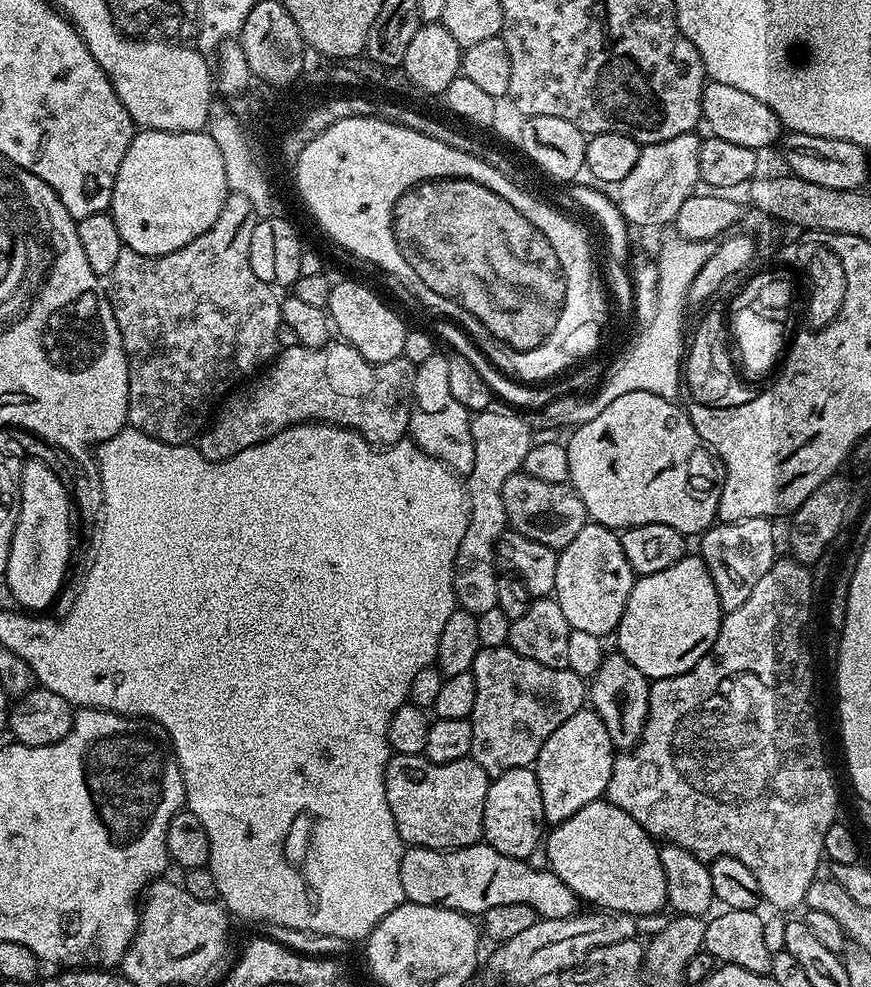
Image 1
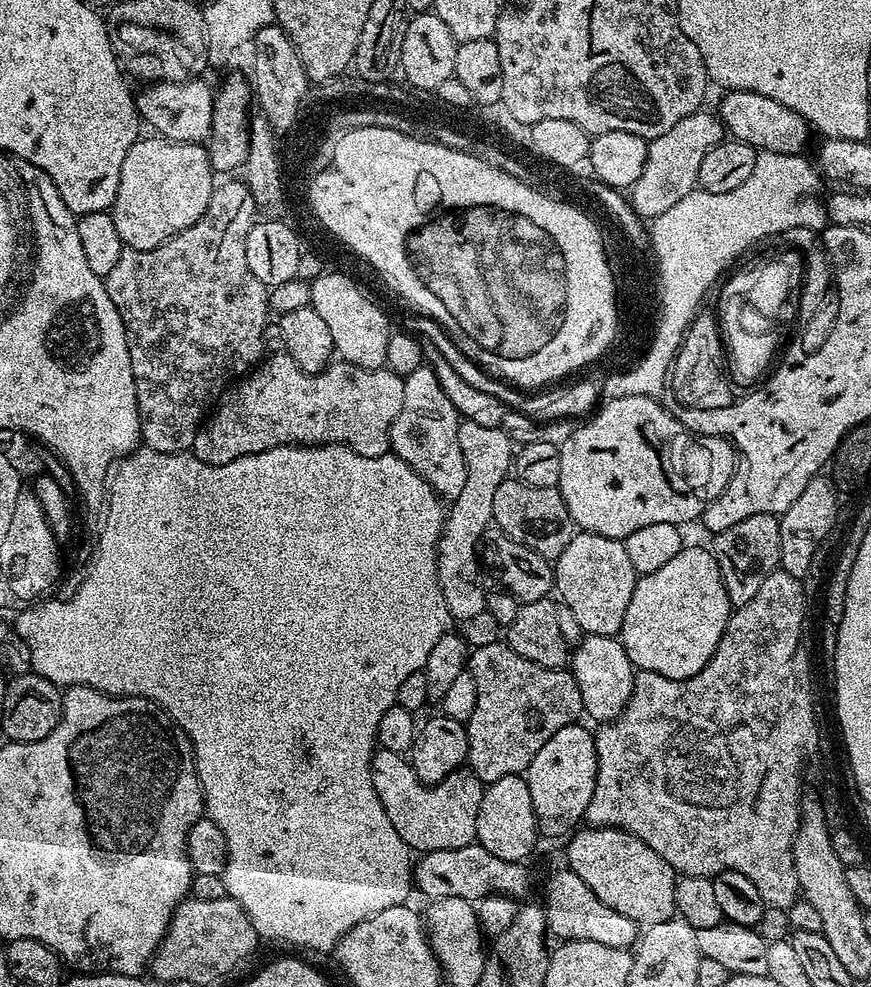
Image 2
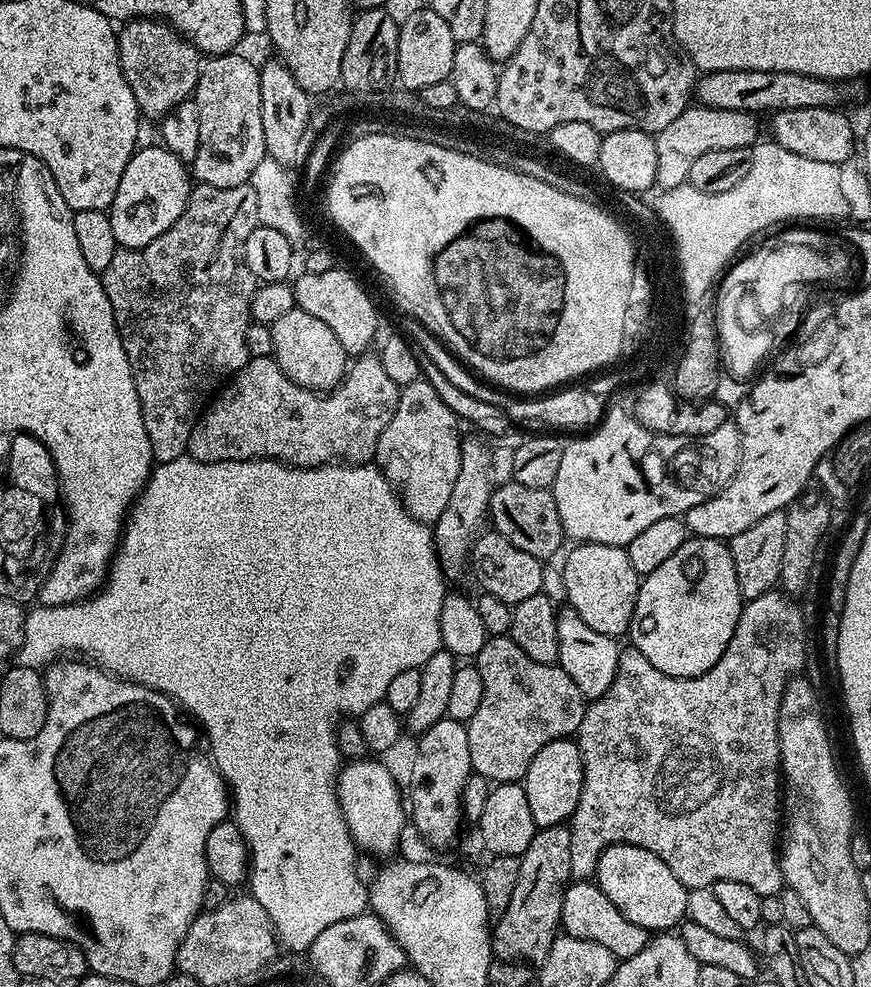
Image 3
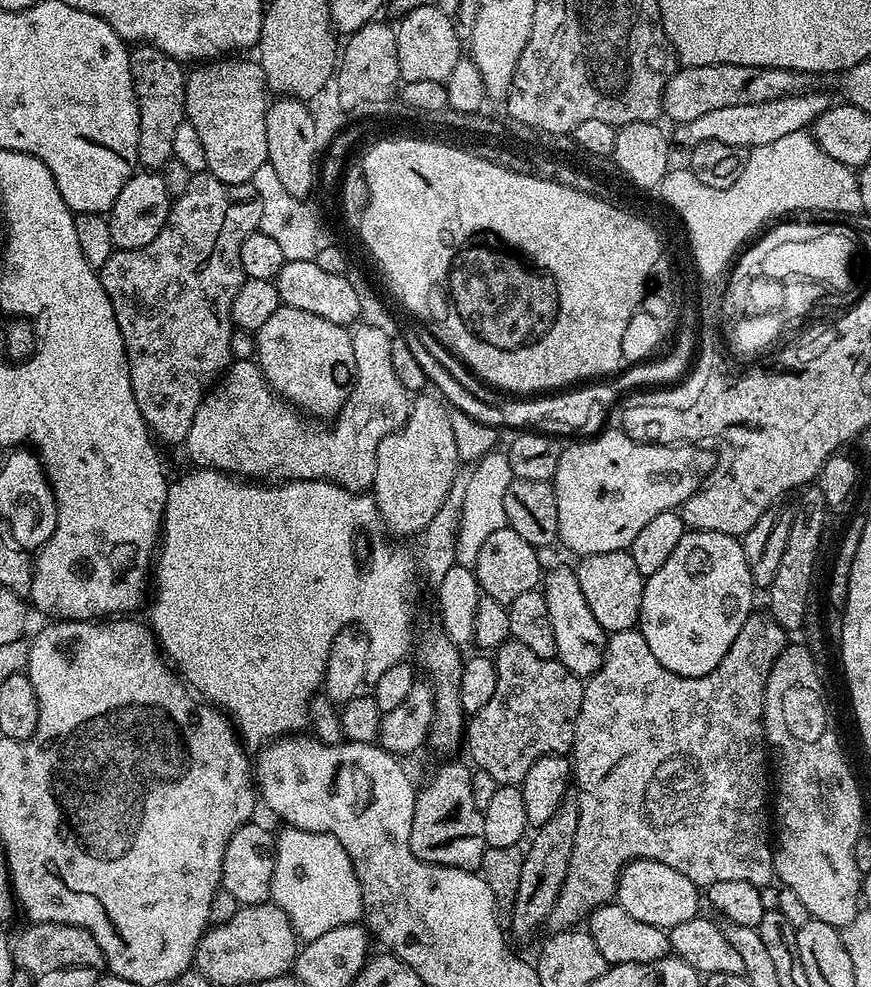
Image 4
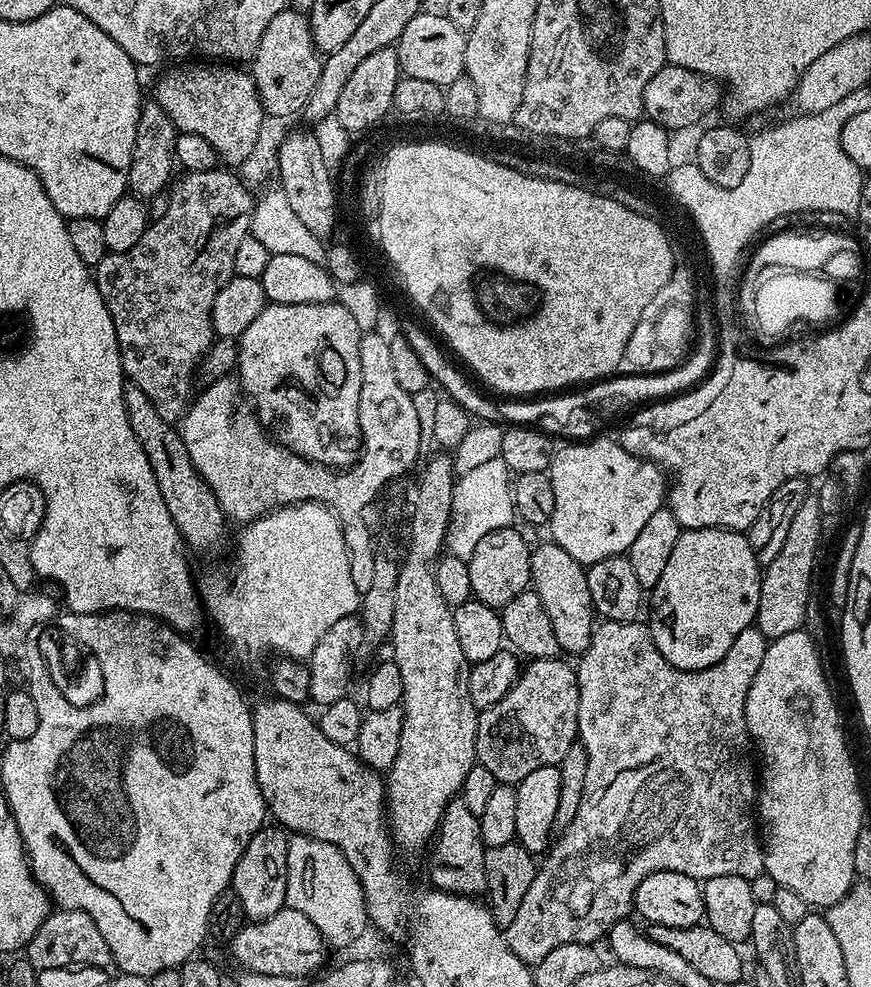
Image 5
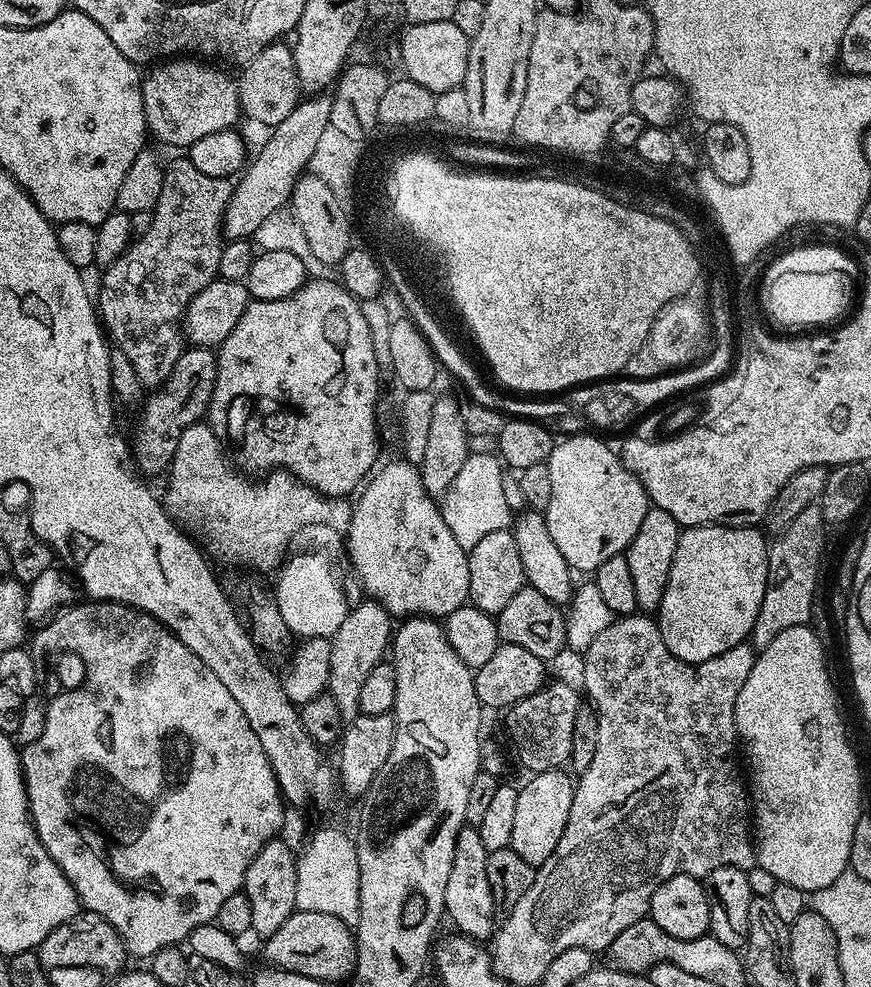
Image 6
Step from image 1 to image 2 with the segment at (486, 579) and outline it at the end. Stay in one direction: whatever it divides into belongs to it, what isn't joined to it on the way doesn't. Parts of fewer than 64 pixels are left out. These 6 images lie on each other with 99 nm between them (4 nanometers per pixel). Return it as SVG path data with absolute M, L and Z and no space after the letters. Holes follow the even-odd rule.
M472 424L472 436L468 430L461 433L461 444L464 450L466 464L466 483L462 486L461 493L451 501L444 518L444 533L436 547L435 568L438 570L438 582L442 586L442 598L446 598L446 606L450 610L453 621L463 622L482 614L488 606L489 589L484 588L485 569L480 562L479 546L485 532L489 531L494 514L494 494L504 480L509 479L510 469L514 464L514 443L509 433L503 427L480 426Z

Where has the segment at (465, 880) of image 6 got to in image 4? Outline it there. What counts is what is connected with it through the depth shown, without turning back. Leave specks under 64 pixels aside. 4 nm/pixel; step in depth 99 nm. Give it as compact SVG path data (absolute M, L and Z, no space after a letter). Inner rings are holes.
M452 760L442 765L429 778L428 785L417 791L414 818L410 826L410 850L419 861L477 871L487 848L484 813L474 802L473 769L465 764Z

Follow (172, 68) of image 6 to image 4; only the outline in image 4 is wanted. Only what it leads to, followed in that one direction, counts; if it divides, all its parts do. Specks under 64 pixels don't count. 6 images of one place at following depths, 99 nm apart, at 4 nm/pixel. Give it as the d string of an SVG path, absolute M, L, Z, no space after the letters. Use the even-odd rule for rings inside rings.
M236 58L207 61L189 71L185 79L184 108L187 121L198 131L198 138L202 141L207 173L224 184L236 185L249 183L256 170L267 163L265 114L268 87L259 61L232 59Z

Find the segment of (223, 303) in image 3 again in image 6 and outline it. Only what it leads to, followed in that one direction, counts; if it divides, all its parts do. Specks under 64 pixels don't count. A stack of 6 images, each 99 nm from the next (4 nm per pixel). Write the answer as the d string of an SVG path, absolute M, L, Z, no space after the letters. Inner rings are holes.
M180 158L165 167L162 194L150 213L152 221L144 233L137 235L123 256L107 265L104 272L104 289L98 292L98 315L111 343L120 348L130 360L145 389L155 390L170 378L174 362L186 347L181 317L186 306L212 280L218 276L218 258L222 258L222 225L224 211L232 197L233 181L228 178L210 178L202 174L187 158Z

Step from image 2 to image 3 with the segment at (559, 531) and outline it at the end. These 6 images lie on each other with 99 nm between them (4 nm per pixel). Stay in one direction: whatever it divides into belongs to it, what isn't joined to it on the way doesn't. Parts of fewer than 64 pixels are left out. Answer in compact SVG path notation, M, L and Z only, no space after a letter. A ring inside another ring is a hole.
M515 482L496 484L488 500L487 515L490 520L492 516L491 527L502 534L502 538L514 542L518 550L526 550L526 554L534 554L534 558L542 562L548 562L560 547L565 547L562 518L558 518L558 506L549 489L522 486Z

